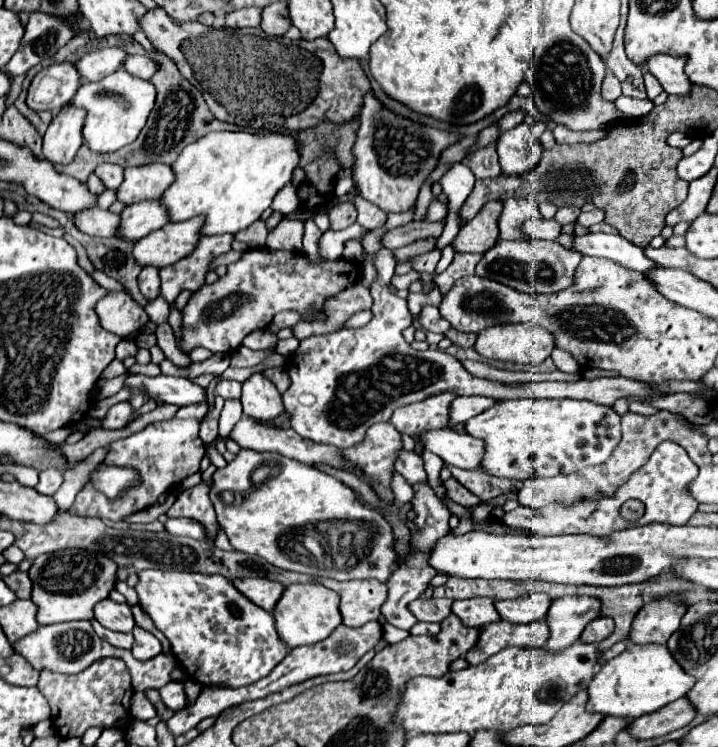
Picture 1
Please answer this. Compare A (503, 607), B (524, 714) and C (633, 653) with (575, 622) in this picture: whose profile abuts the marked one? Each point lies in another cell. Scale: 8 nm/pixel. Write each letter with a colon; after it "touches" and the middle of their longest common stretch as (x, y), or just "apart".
A: touches (548, 609)
B: touches (561, 649)
C: apart

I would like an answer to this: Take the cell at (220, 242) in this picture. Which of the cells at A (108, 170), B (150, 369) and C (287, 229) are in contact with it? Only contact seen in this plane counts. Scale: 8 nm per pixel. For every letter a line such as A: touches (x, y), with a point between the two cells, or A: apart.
A: apart
B: apart
C: apart

